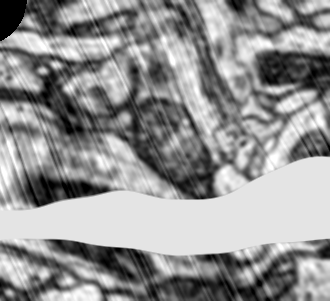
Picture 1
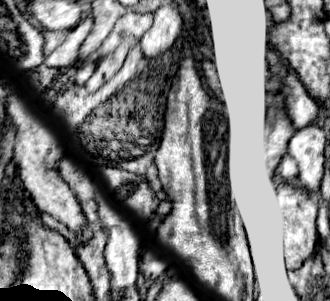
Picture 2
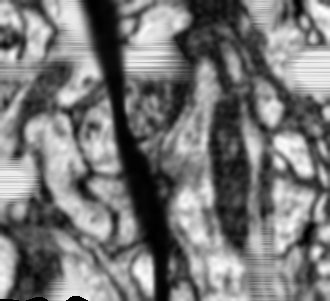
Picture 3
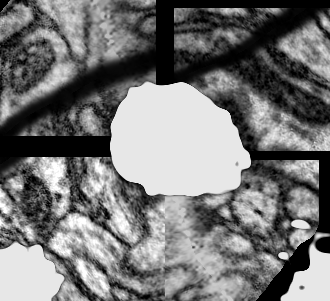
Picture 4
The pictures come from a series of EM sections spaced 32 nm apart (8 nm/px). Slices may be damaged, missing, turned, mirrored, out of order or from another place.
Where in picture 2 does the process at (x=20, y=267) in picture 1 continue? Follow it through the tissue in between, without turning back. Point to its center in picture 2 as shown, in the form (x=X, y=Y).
(x=297, y=210)

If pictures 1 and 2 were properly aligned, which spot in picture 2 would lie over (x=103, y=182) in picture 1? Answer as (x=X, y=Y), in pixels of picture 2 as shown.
(x=200, y=168)

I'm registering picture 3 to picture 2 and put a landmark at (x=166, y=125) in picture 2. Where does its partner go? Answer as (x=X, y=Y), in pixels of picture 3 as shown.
(x=181, y=104)

